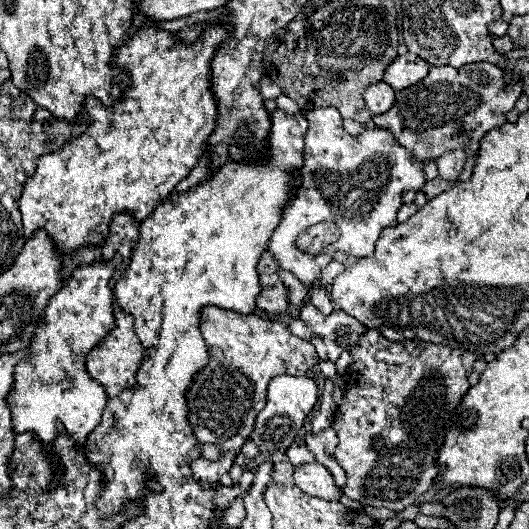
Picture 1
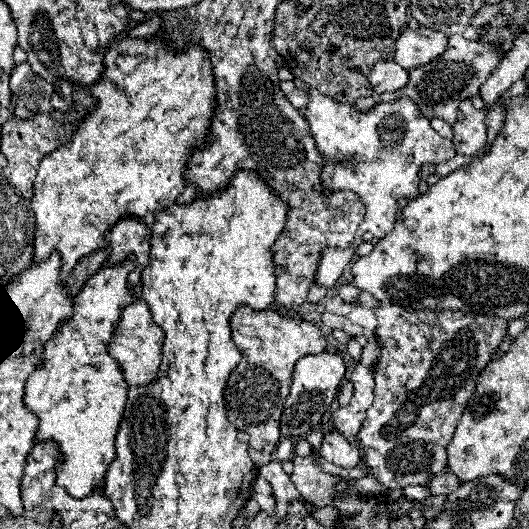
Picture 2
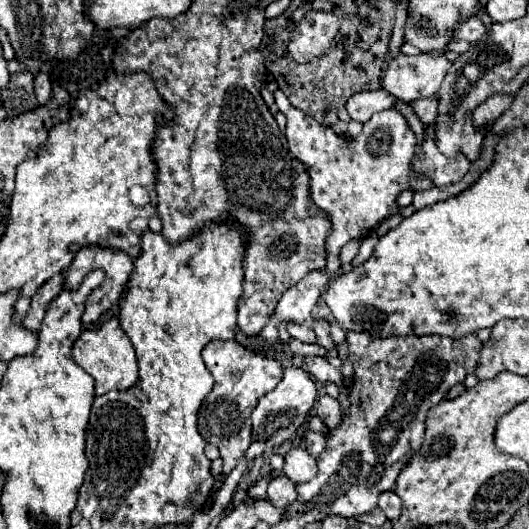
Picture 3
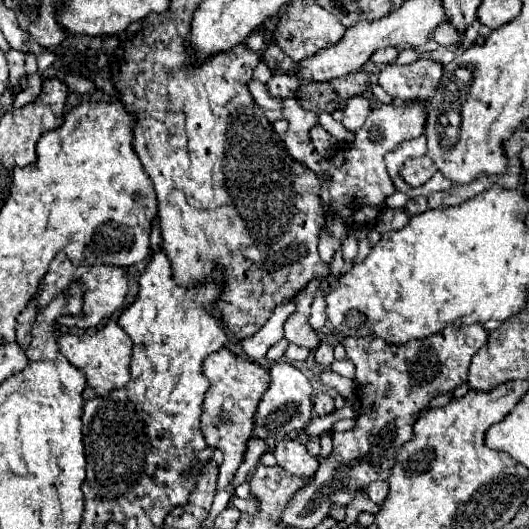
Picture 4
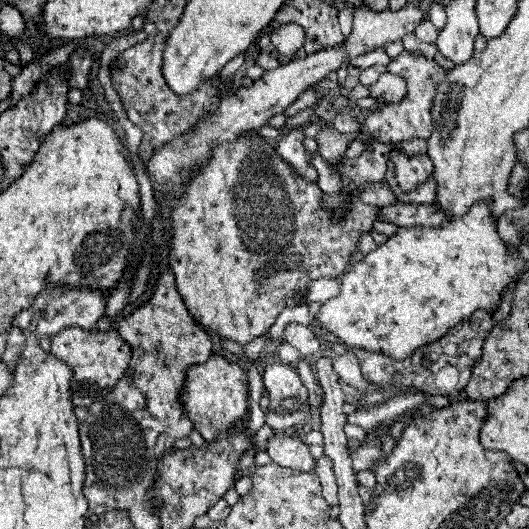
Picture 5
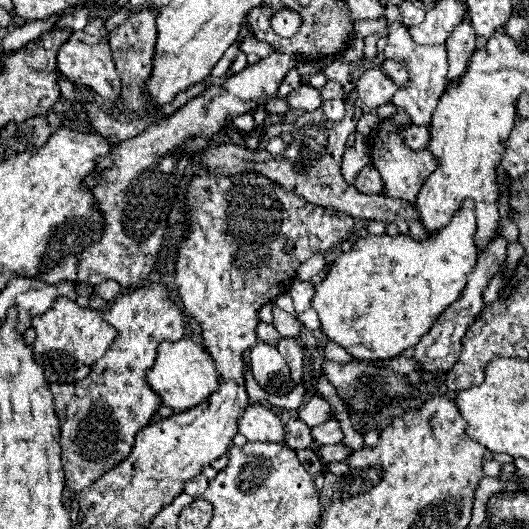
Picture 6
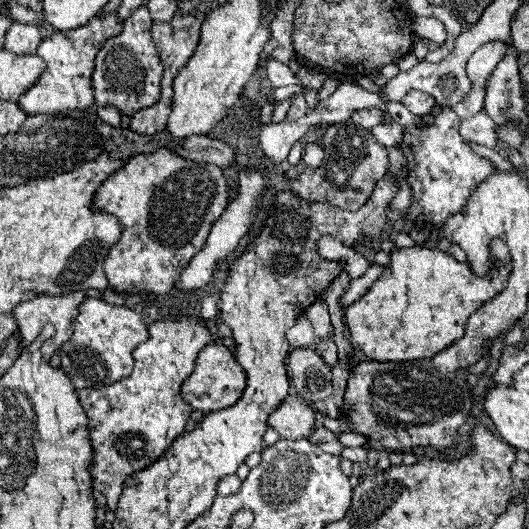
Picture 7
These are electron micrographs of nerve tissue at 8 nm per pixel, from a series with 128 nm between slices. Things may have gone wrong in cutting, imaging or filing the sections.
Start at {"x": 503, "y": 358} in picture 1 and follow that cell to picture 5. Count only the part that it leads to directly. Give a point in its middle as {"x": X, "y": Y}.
{"x": 437, "y": 500}

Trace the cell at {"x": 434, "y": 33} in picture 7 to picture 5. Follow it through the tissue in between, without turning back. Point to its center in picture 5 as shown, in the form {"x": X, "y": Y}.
{"x": 412, "y": 118}

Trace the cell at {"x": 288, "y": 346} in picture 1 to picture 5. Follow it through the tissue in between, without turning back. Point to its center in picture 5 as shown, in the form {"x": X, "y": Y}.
{"x": 215, "y": 396}

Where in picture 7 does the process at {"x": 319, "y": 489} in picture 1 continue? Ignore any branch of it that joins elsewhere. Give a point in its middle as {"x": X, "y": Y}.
{"x": 294, "y": 419}

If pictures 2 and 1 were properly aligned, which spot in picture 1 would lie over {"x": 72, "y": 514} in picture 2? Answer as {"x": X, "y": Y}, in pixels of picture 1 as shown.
{"x": 36, "y": 521}

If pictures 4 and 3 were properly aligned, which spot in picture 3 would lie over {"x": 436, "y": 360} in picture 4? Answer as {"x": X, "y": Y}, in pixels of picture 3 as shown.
{"x": 436, "y": 360}

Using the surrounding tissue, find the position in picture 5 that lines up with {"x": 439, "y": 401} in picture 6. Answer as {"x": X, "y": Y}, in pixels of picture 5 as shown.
{"x": 456, "y": 411}

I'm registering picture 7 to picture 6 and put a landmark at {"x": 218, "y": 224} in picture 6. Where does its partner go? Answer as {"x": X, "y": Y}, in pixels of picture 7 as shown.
{"x": 259, "y": 227}

